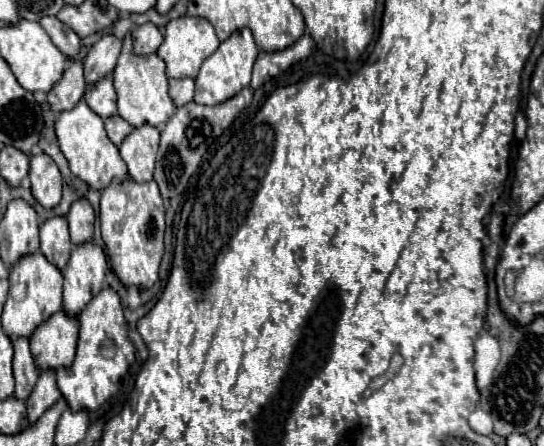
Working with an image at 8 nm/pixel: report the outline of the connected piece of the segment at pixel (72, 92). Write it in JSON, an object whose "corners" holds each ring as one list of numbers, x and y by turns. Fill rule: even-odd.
{"corners":[[75,60,65,70,61,82,49,92,47,104,53,114,61,114,71,110,85,94,85,76,83,76,83,62]]}

